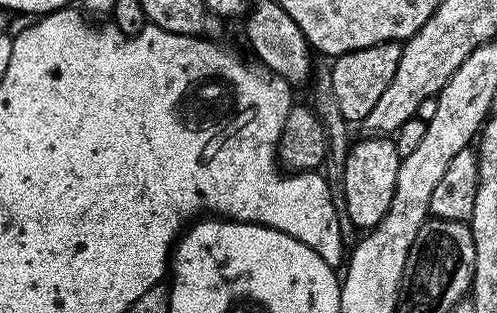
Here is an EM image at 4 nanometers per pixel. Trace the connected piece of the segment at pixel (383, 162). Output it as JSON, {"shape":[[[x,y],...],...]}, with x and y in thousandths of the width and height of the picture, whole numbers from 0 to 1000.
{"shape":[[[730,438],[706,460],[700,476],[700,498],[694,514],[694,629],[698,709],[710,712],[716,725],[746,732],[769,706],[777,687],[777,668],[785,661],[785,629],[793,629],[793,578],[801,572],[807,502],[797,473],[795,454],[781,438]]]}

